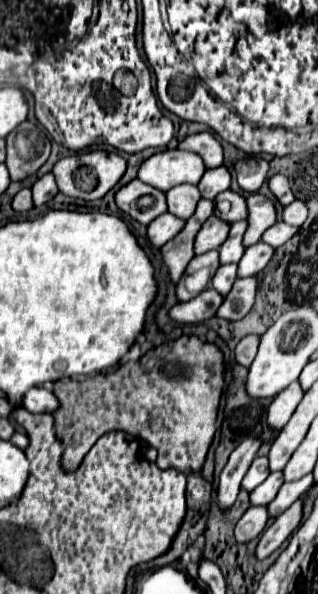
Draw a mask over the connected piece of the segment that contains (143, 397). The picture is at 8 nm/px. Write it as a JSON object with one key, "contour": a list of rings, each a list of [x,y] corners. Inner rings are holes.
{"contour":[[[181,336],[173,342],[161,344],[149,350],[137,362],[125,362],[109,374],[97,374],[85,380],[57,380],[53,384],[53,394],[57,396],[57,400],[61,400],[61,408],[57,408],[51,416],[55,420],[57,440],[67,448],[71,444],[71,454],[61,456],[61,468],[65,472],[77,470],[99,436],[111,430],[123,430],[131,436],[139,436],[141,440],[157,448],[156,464],[159,468],[177,468],[181,472],[185,472],[185,468],[191,468],[193,472],[199,472],[215,434],[215,418],[221,390],[223,356],[217,346],[205,344],[197,336]]]}

